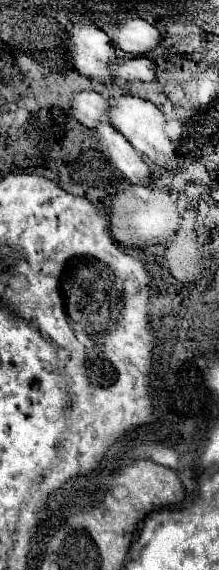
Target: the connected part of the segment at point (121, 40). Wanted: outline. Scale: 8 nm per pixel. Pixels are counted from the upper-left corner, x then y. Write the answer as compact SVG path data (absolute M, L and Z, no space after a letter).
M126 18L124 22L118 24L118 34L116 34L114 46L126 54L138 56L138 54L146 54L148 50L152 50L160 38L162 38L160 32L146 20Z

